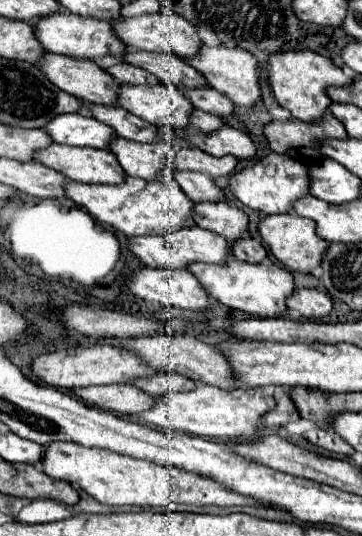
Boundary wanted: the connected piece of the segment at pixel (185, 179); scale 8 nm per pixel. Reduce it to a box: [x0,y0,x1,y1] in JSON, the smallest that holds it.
[163,170,225,202]

